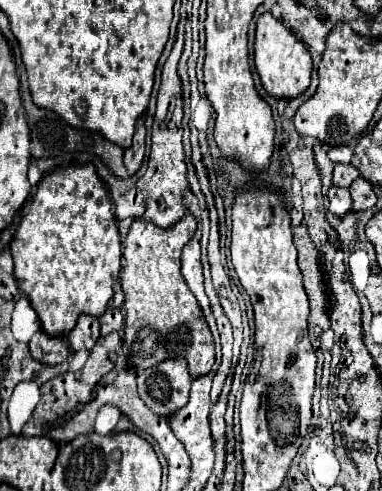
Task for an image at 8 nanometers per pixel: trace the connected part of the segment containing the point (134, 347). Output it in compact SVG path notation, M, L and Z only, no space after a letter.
M185 215L169 229L161 229L145 219L135 219L123 239L123 267L119 273L125 291L125 337L123 343L129 351L129 363L143 371L165 359L185 359L191 377L207 375L215 361L213 337L195 295L189 291L181 269L179 257L183 247L197 231L195 215Z

